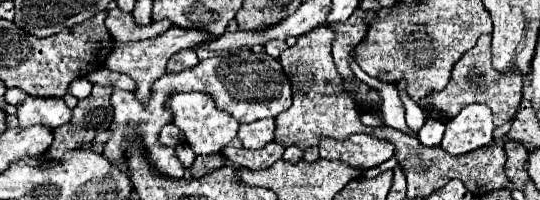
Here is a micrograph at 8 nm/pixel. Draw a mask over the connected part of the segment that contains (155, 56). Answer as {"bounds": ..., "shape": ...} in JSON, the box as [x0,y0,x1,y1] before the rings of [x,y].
{"bounds":[105,28,211,102],"shape":[[[169,28],[165,34],[161,36],[155,36],[155,38],[149,38],[149,40],[141,40],[141,42],[129,42],[129,44],[115,44],[113,50],[109,52],[109,56],[105,58],[105,68],[109,70],[117,70],[117,72],[123,72],[127,76],[133,78],[133,82],[137,84],[137,88],[133,90],[135,98],[139,102],[147,102],[151,98],[151,86],[157,78],[161,78],[165,74],[165,64],[167,60],[183,50],[183,48],[195,48],[197,42],[205,40],[205,38],[211,38],[207,34],[201,34],[199,30],[181,30],[181,28]]]}

